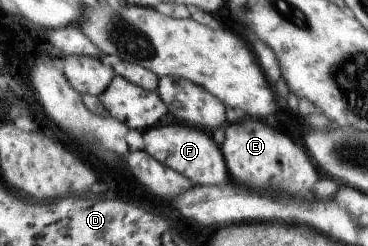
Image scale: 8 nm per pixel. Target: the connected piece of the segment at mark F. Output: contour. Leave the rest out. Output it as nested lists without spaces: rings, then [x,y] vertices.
[[[170,124],[170,126],[157,125],[144,132],[145,148],[152,158],[162,162],[168,168],[178,170],[189,178],[195,186],[228,185],[234,181],[227,166],[227,160],[214,138],[207,130],[196,130],[196,127]]]

